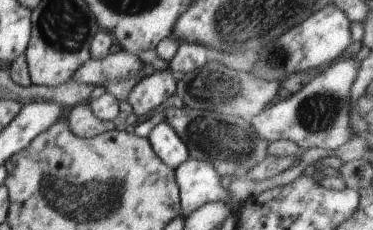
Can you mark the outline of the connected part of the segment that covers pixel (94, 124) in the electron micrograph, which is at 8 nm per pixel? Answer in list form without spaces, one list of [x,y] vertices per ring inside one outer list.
[[[88,102],[74,106],[68,115],[67,123],[70,131],[80,138],[94,138],[116,128],[115,122],[98,119]]]

